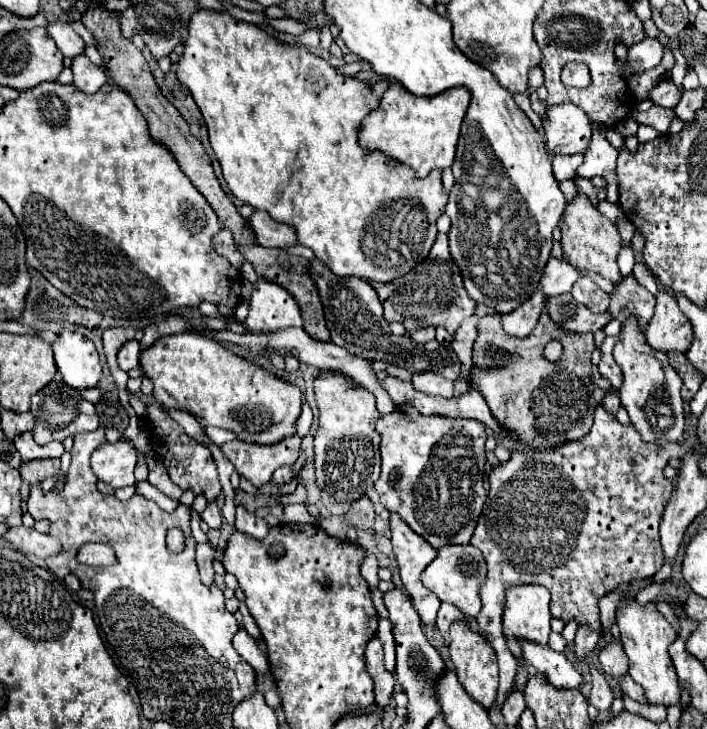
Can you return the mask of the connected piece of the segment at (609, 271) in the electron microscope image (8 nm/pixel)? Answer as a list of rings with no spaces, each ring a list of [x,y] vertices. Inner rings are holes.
[[[579,193],[571,203],[567,203],[563,213],[563,225],[561,225],[561,243],[563,243],[563,255],[565,259],[579,271],[593,271],[611,283],[617,285],[621,281],[621,273],[617,267],[617,255],[621,249],[621,235],[615,223],[611,223],[605,215],[601,215],[589,201],[587,195]]]

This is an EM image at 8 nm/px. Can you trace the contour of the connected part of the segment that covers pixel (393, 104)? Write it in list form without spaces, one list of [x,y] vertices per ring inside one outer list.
[[[391,83],[379,101],[379,107],[363,119],[359,145],[369,151],[381,151],[397,163],[411,167],[417,177],[427,177],[431,169],[447,169],[453,165],[467,105],[467,89],[447,89],[447,93],[437,97],[413,97],[411,93],[405,93],[399,83]]]

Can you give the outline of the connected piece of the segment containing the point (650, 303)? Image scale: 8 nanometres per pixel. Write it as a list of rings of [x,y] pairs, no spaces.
[[[625,277],[617,291],[611,293],[611,307],[609,313],[613,319],[625,319],[625,317],[637,317],[639,329],[644,332],[649,321],[653,317],[655,309],[655,297],[635,281],[635,277]]]

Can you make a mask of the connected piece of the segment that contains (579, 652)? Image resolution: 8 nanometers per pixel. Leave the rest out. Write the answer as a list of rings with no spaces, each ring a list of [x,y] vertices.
[[[579,625],[577,637],[575,637],[575,643],[573,643],[573,645],[575,645],[575,647],[573,647],[575,655],[577,655],[581,661],[585,661],[587,655],[595,649],[599,637],[601,637],[601,629],[595,631],[595,629],[589,629],[589,625]]]

